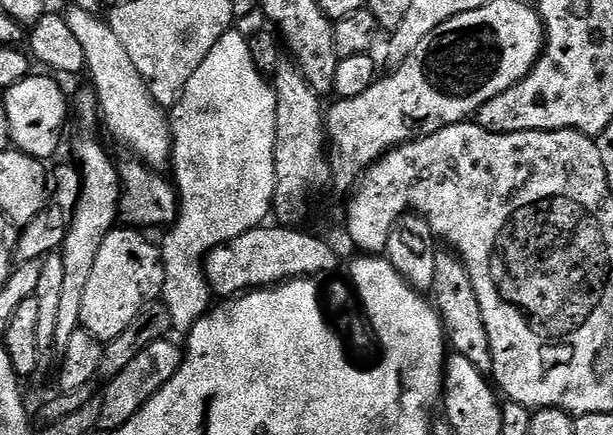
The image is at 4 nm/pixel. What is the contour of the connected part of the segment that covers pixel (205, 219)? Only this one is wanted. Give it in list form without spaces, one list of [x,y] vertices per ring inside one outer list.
[[[230,31],[222,35],[219,43],[215,43],[215,47],[211,47],[211,51],[207,51],[207,59],[203,59],[203,63],[199,63],[199,71],[195,71],[195,75],[191,75],[179,103],[173,106],[171,110],[171,124],[173,126],[173,156],[171,163],[177,171],[175,188],[179,194],[179,212],[176,221],[168,226],[166,233],[169,234],[162,241],[159,241],[159,248],[161,262],[163,263],[163,287],[161,288],[160,300],[165,304],[171,315],[174,330],[188,331],[193,329],[195,323],[199,323],[199,319],[203,319],[203,315],[208,313],[214,304],[213,286],[210,285],[209,277],[205,274],[205,258],[208,257],[209,252],[215,247],[225,245],[231,239],[235,239],[247,231],[258,228],[264,222],[261,220],[265,216],[268,218],[273,212],[273,196],[275,195],[275,131],[277,130],[275,127],[276,98],[277,96],[273,94],[273,86],[267,80],[266,74],[259,72],[255,67],[255,59],[251,59],[249,37],[246,34]]]

